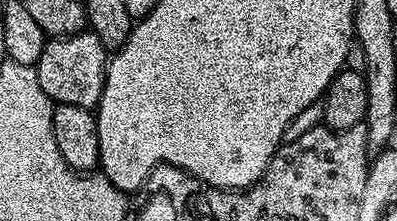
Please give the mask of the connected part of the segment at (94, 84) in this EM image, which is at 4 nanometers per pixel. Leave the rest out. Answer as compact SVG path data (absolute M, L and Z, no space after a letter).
M84 30L72 36L57 36L48 39L45 50L34 70L41 82L41 90L55 104L85 106L94 109L105 90L109 49L90 30Z

